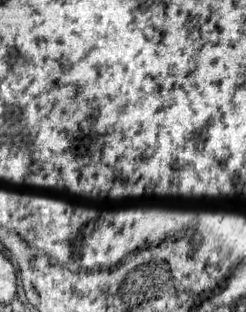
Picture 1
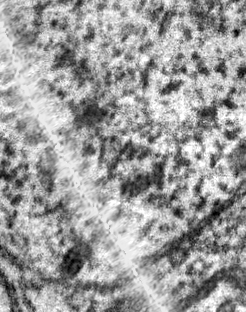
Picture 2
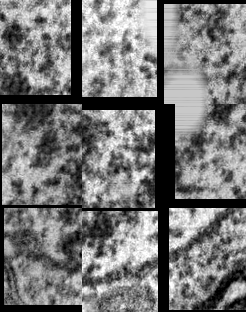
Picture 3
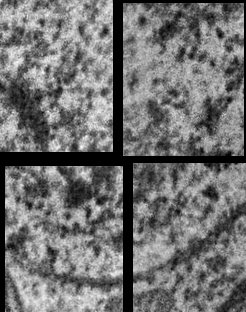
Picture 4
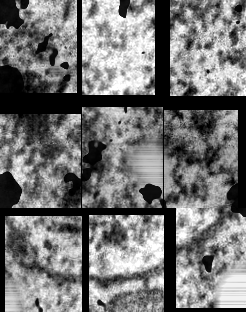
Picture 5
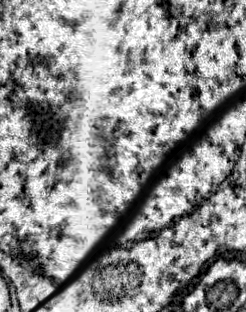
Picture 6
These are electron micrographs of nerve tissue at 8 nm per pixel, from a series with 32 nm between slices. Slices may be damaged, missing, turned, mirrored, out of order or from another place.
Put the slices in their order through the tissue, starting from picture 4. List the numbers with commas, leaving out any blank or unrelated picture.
4, 5, 6, 3, 1, 2

